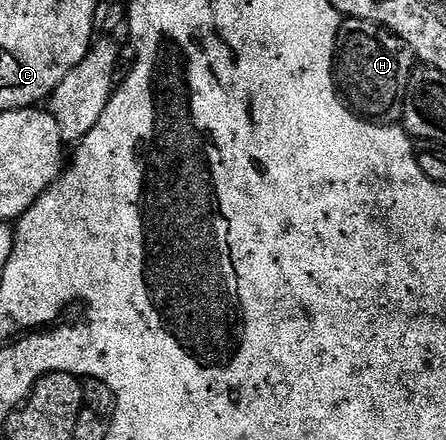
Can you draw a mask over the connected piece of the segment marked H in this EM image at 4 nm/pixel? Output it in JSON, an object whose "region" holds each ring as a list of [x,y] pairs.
{"region":[[[349,18],[341,21],[340,34],[336,38],[336,57],[334,59],[334,77],[336,89],[353,114],[377,124],[396,124],[402,114],[397,107],[404,101],[404,90],[414,69],[414,55],[411,48],[398,36],[382,26],[375,26],[366,20]]]}

